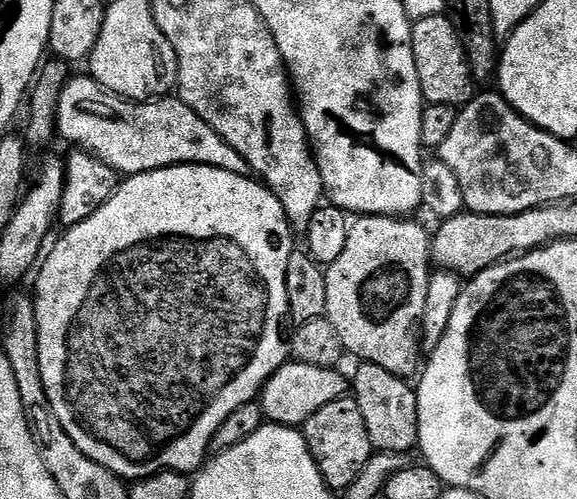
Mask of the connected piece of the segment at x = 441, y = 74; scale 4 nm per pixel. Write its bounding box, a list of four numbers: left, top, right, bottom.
[413,16,475,107]

